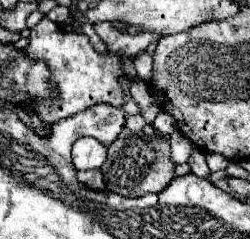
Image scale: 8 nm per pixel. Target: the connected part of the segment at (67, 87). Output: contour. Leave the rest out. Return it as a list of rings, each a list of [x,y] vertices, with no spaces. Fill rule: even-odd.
[[[44,16],[32,30],[28,38],[28,46],[22,50],[22,54],[30,60],[42,60],[50,70],[50,88],[58,92],[56,100],[44,98],[44,100],[30,100],[32,110],[38,114],[38,118],[52,126],[54,122],[74,116],[94,104],[110,104],[116,108],[124,106],[124,90],[118,78],[122,72],[122,58],[130,58],[122,52],[98,52],[90,44],[86,34],[78,34],[72,30],[62,28],[60,24],[52,22],[48,16]]]

